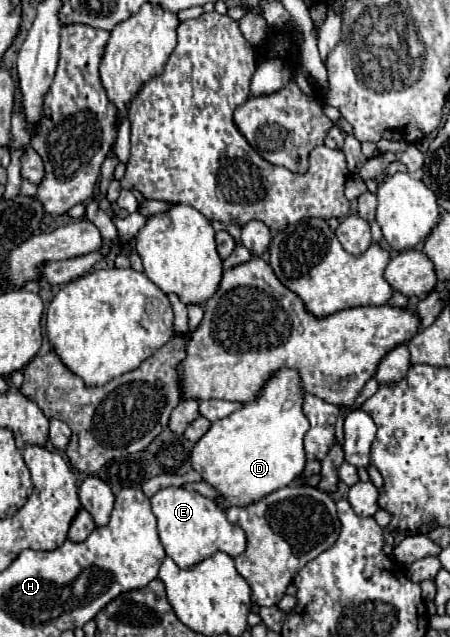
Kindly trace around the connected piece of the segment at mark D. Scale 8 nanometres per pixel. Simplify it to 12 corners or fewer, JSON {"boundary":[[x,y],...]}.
{"boundary":[[279,369],[211,423],[191,465],[247,505],[303,473],[303,389]]}

